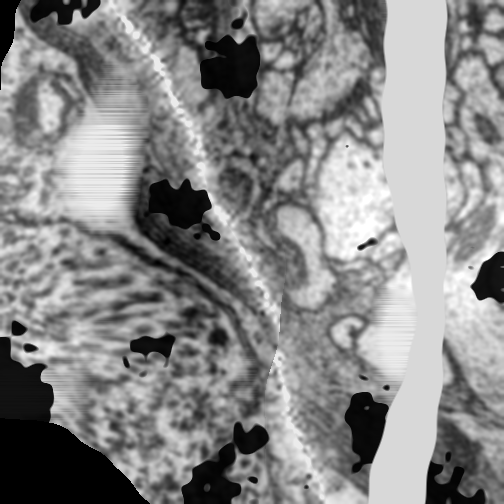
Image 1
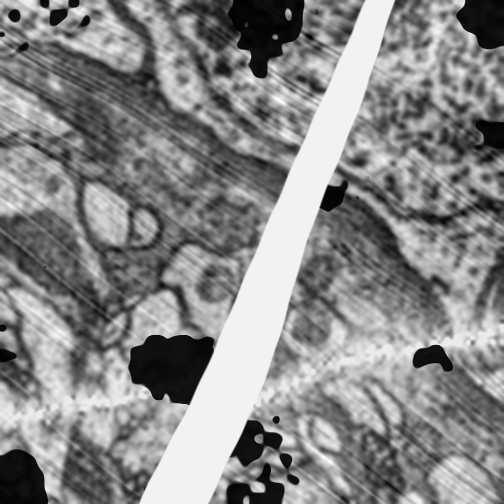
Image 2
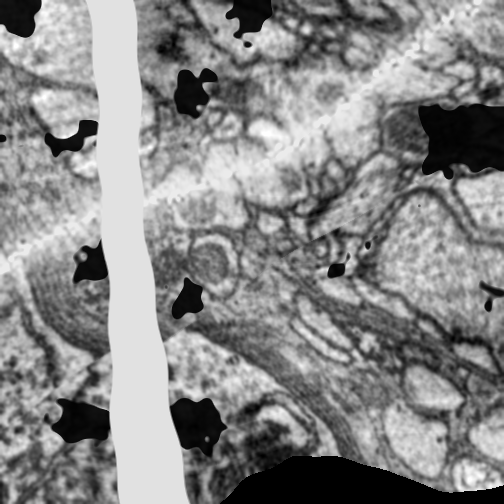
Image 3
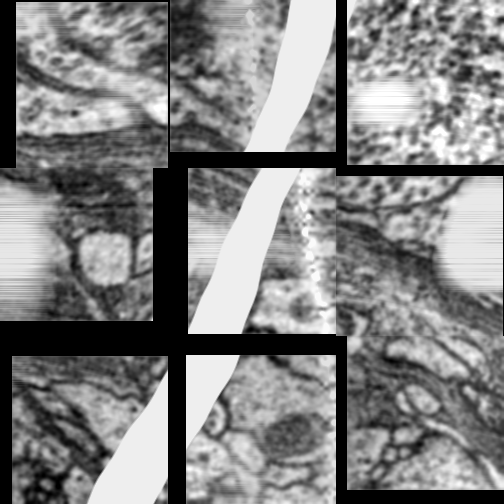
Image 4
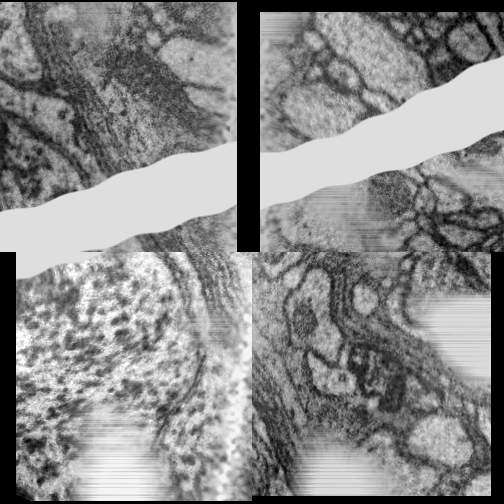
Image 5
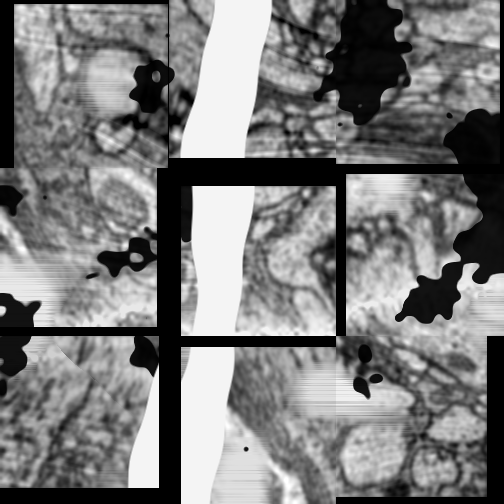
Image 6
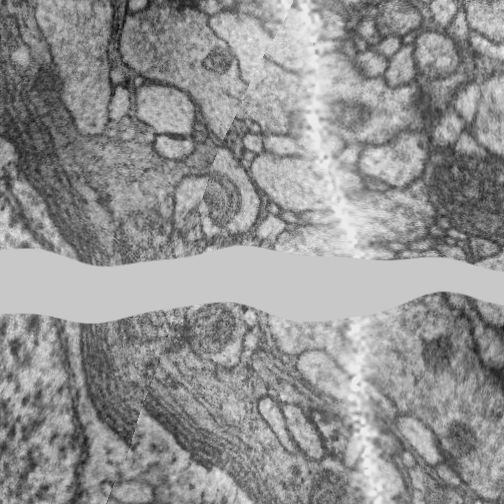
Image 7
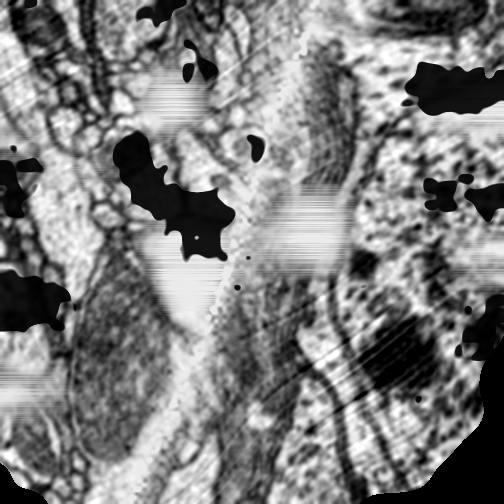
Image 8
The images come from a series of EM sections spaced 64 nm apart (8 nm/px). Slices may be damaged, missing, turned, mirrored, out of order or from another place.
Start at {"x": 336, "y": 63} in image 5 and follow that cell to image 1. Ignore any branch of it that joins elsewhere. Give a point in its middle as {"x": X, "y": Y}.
{"x": 390, "y": 242}

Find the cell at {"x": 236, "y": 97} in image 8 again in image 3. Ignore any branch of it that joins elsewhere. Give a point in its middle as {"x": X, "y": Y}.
{"x": 314, "y": 315}

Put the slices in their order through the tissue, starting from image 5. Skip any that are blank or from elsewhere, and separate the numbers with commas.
5, 8, 4, 2, 3, 1, 6, 7

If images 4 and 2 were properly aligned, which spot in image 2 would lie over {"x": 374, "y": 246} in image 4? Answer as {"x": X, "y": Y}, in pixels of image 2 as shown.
{"x": 381, "y": 250}

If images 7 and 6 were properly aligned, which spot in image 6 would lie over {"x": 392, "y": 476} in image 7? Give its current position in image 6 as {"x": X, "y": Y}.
{"x": 399, "y": 395}

